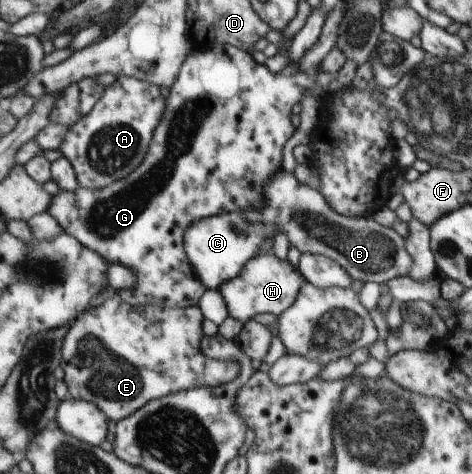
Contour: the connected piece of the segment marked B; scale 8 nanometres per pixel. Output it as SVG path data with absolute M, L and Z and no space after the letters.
M282 171L266 186L266 200L268 204L262 210L243 211L246 218L253 223L265 224L269 228L277 228L286 232L289 243L298 247L302 253L319 254L338 263L352 279L371 282L374 285L393 279L393 277L407 276L413 257L406 250L404 239L392 228L381 226L373 218L347 217L335 213L323 200L318 189L312 189L297 181L297 177Z

